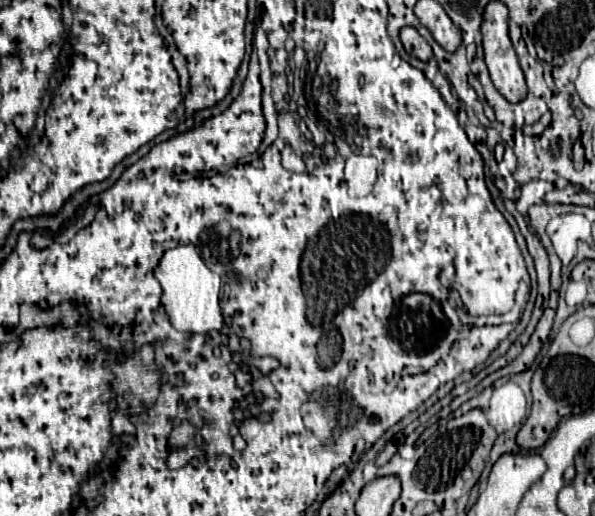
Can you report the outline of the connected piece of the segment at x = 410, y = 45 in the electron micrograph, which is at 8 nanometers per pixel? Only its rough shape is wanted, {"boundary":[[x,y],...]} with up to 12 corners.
{"boundary":[[413,26],[401,30],[407,54],[423,62],[433,58],[431,46]]}

